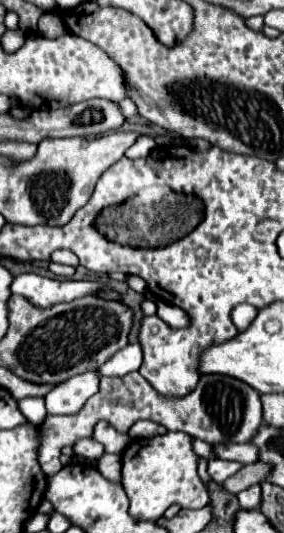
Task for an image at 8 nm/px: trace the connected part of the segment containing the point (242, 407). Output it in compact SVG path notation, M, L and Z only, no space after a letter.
M131 372L123 378L101 378L101 390L91 396L77 414L47 416L43 420L41 426L45 432L41 432L39 460L45 476L59 472L59 450L63 446L73 446L79 438L89 438L99 420L111 422L119 432L127 432L137 420L155 420L167 430L187 432L189 436L205 440L207 444L249 442L263 422L259 394L237 378L221 374L201 376L195 390L181 398L161 396L139 372Z

